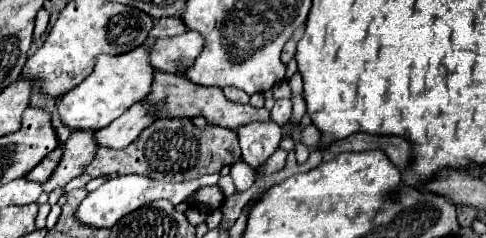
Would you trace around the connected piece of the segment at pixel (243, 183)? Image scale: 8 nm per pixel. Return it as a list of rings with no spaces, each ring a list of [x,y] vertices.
[[[238,162],[232,166],[230,170],[230,176],[232,176],[233,183],[236,187],[236,194],[246,191],[246,188],[250,188],[256,180],[256,173],[248,164],[244,162]]]

